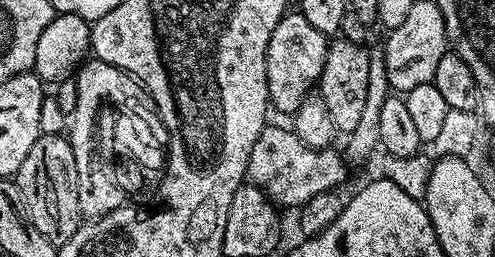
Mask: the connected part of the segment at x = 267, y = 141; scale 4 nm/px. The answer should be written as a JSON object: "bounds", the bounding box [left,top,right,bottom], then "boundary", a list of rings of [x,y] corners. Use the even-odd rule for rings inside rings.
{"bounds":[247,126,349,210],"boundary":[[[265,126],[258,134],[258,142],[254,142],[254,148],[250,150],[247,179],[255,187],[262,189],[273,204],[281,209],[296,210],[301,204],[314,198],[314,194],[341,187],[348,171],[349,165],[335,147],[311,148],[296,136],[291,127]]]}

